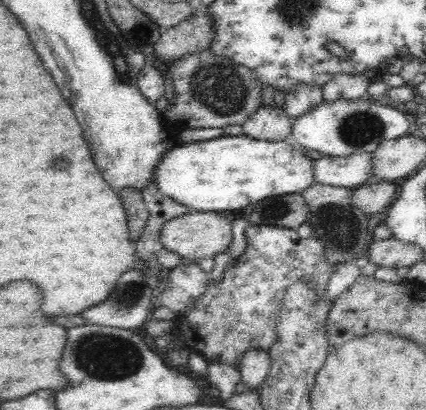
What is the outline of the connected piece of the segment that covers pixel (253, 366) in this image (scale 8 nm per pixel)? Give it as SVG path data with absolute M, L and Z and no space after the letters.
M249 350L241 362L240 381L251 392L258 392L263 387L271 371L271 357L262 350Z

